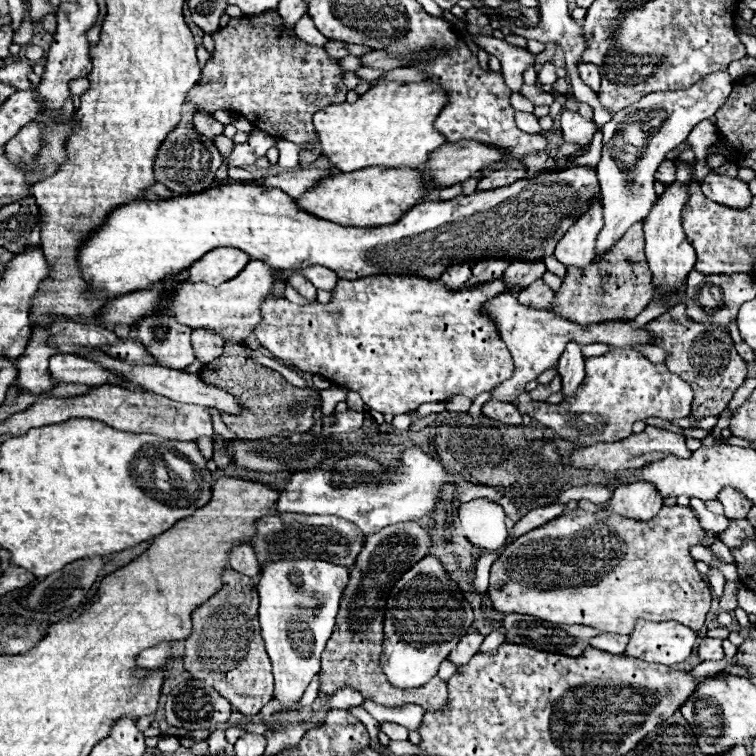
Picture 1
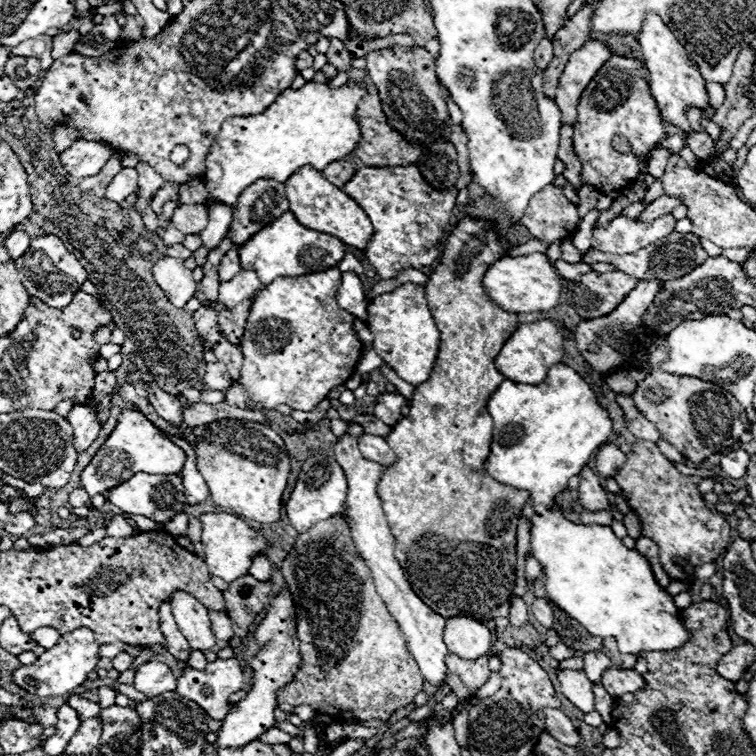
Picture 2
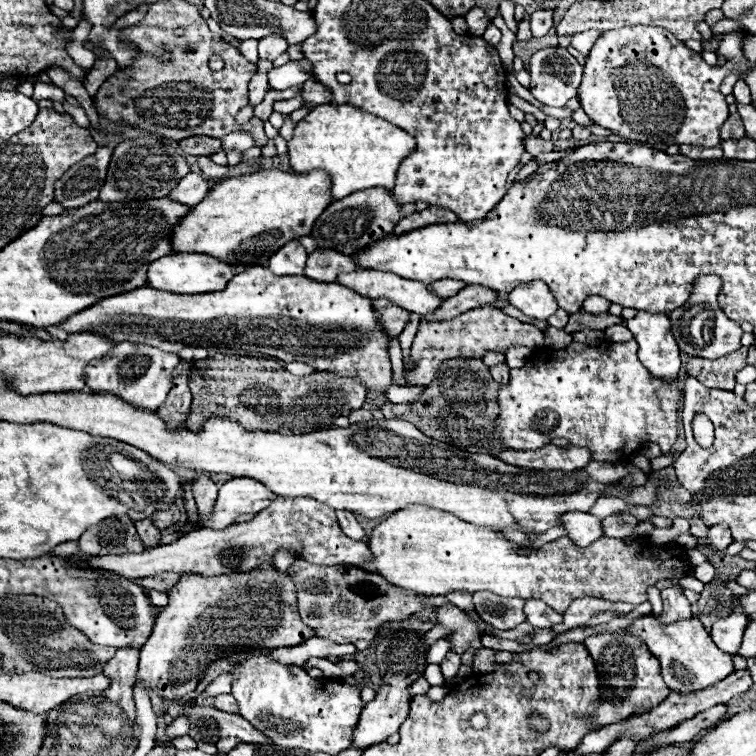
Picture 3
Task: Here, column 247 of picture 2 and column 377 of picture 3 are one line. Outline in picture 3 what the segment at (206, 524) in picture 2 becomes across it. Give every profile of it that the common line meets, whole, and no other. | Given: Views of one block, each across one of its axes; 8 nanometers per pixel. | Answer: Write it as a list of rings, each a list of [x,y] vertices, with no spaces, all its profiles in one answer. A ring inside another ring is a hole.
[[[408,506],[388,516],[372,530],[372,536],[368,538],[372,560],[358,568],[380,574],[392,586],[420,594],[438,596],[452,590],[474,594],[490,590],[504,598],[524,598],[528,622],[534,628],[550,628],[552,624],[562,622],[560,614],[566,612],[574,598],[594,596],[612,602],[642,604],[648,600],[648,586],[670,578],[674,572],[684,578],[690,566],[684,548],[662,548],[654,554],[650,542],[640,540],[634,540],[628,546],[618,538],[600,538],[600,542],[580,548],[562,536],[542,548],[532,548],[530,554],[524,556],[514,552],[516,546],[518,544],[504,540],[498,530],[470,526],[448,512],[432,510],[428,506]]]

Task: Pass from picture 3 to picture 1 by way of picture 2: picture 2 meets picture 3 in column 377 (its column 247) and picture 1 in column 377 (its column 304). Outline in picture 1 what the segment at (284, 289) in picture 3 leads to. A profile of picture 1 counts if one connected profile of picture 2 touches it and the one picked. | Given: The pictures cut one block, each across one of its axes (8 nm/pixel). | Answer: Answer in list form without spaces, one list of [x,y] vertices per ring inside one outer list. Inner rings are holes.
[[[396,274],[360,278],[360,282],[340,280],[328,304],[298,306],[286,298],[266,298],[262,302],[262,324],[254,328],[254,336],[276,358],[354,390],[372,410],[396,416],[424,402],[446,402],[452,396],[476,398],[512,376],[512,356],[498,334],[496,322],[482,312],[482,306],[500,294],[518,294],[520,290],[510,288],[502,278],[464,290],[448,290],[440,280],[424,282],[422,278],[396,278]]]

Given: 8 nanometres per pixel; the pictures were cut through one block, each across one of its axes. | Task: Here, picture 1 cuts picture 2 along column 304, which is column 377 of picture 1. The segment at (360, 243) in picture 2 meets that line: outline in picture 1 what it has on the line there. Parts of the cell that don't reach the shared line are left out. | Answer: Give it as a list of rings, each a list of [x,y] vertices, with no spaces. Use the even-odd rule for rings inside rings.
[[[376,166],[372,170],[356,170],[352,174],[336,174],[324,182],[320,182],[314,190],[308,190],[304,196],[296,200],[306,212],[342,224],[342,226],[388,226],[398,222],[414,204],[426,202],[430,184],[428,176],[422,174],[422,166],[402,166],[402,168],[386,168]]]

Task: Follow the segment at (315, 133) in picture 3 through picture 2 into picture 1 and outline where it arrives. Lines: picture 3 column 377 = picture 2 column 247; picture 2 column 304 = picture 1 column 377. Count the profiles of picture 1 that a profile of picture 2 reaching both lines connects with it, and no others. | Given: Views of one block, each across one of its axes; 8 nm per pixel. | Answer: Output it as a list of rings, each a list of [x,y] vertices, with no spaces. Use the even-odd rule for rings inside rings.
[[[426,80],[426,82],[408,82],[408,84],[404,84],[404,82],[380,82],[380,84],[372,86],[366,94],[362,94],[354,104],[342,102],[342,104],[326,106],[326,108],[322,108],[320,112],[316,112],[312,120],[314,120],[314,128],[316,128],[316,134],[318,134],[318,138],[320,138],[324,156],[328,156],[328,158],[330,158],[330,164],[332,164],[334,168],[338,168],[340,172],[354,172],[354,170],[370,168],[370,166],[422,166],[422,164],[430,158],[430,154],[432,154],[434,150],[438,150],[440,146],[446,144],[446,138],[434,128],[434,120],[438,118],[440,110],[444,110],[444,104],[448,104],[448,94],[446,94],[446,90],[444,90],[440,84],[434,84],[434,82],[430,82],[430,80]]]

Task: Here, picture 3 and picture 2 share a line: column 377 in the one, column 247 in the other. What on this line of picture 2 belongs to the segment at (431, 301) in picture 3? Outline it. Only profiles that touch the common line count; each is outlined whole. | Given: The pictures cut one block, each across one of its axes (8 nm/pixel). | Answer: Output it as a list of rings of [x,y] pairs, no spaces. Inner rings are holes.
[[[240,270],[230,282],[220,282],[220,302],[226,308],[232,308],[242,300],[252,298],[262,288],[262,282],[252,270]]]

